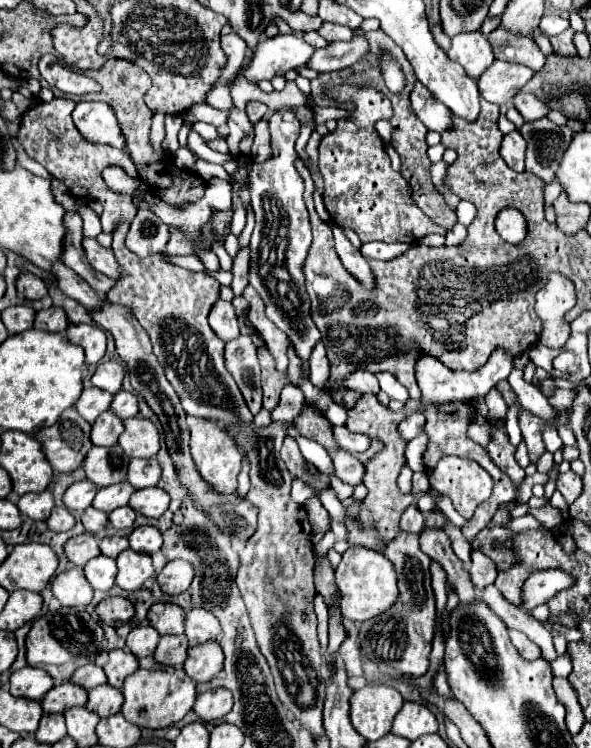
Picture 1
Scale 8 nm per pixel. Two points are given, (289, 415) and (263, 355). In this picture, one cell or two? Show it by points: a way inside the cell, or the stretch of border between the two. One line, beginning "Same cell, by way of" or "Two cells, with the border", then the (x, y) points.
Two cells, with the border (270, 412), (278, 406), (281, 391), (290, 382)

